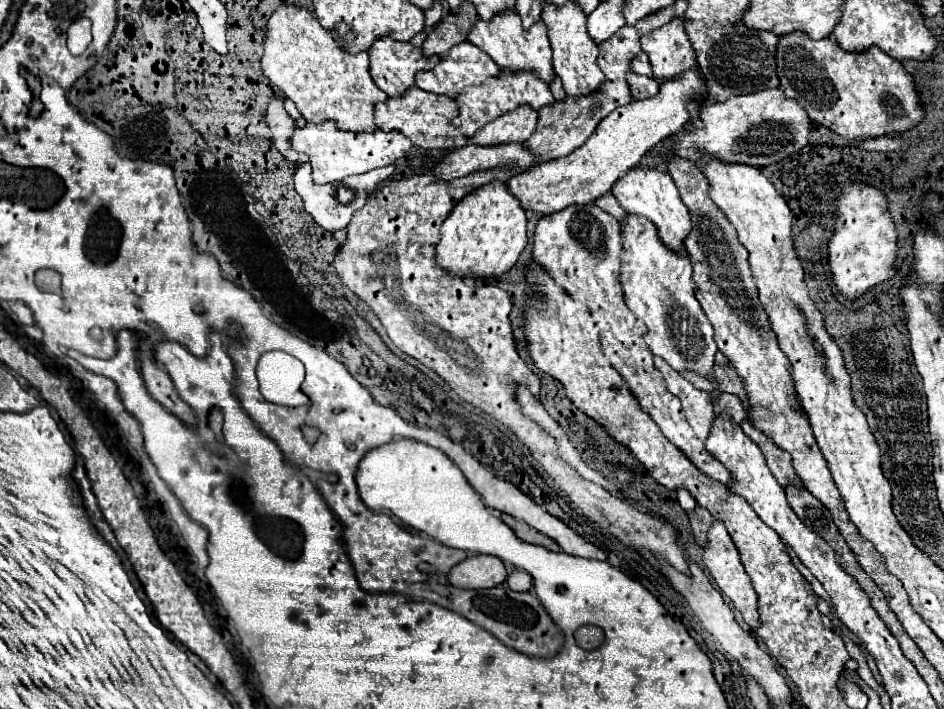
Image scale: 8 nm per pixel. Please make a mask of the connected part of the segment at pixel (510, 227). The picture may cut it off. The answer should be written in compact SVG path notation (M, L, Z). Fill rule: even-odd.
M489 183L457 203L441 225L437 265L457 277L487 279L507 273L527 245L527 217L521 205L507 193L507 185Z

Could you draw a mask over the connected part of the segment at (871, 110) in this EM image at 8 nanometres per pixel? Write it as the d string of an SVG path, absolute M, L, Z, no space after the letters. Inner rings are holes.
M793 31L783 35L777 45L777 75L781 81L781 91L791 99L797 99L813 123L831 129L843 139L865 141L873 137L905 133L917 127L925 115L913 77L903 69L901 63L889 59L889 55L877 47L871 47L861 55L849 55L847 51L841 51L833 39L815 41L801 31Z

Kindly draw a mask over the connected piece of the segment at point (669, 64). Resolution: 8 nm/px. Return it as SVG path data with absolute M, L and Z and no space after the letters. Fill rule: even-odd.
M677 17L665 27L659 27L649 35L643 35L641 49L649 55L653 79L657 83L665 83L697 67L695 51L685 35L681 19Z

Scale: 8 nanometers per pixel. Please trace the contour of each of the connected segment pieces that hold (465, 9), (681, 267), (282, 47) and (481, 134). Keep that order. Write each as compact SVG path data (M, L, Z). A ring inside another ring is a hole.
M465 3L461 7L461 13L447 15L439 25L435 25L431 29L427 41L423 43L423 53L427 57L447 55L451 47L467 41L467 33L477 23L477 19L479 19L479 15L477 15L473 3Z
M625 215L621 223L623 261L619 271L619 283L627 307L643 317L647 327L645 343L653 355L663 357L675 371L697 371L709 375L715 365L717 345L713 341L713 327L695 299L693 267L687 253L679 255L669 249L657 233L657 227L647 217Z
M281 5L267 21L261 67L271 85L279 87L285 97L297 105L307 123L335 121L341 129L371 133L377 129L373 123L373 109L387 99L387 93L371 79L367 53L349 55L337 47L337 39L347 33L349 29L345 25L337 25L333 33L325 31L311 11L295 5Z
M519 107L517 111L509 111L499 119L487 123L473 135L475 145L491 147L505 143L521 143L525 141L537 125L537 111L531 107Z

